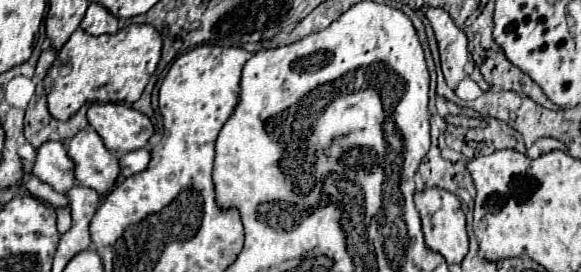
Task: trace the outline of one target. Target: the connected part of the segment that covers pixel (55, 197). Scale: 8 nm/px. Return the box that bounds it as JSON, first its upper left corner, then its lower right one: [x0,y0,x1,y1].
[19,176,70,207]

